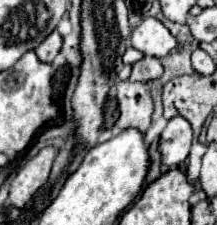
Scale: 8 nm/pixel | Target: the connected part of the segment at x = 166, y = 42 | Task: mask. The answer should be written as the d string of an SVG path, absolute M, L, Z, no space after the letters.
M146 17L134 31L132 31L132 47L142 51L150 57L166 57L174 47L176 39L172 33L154 17Z

